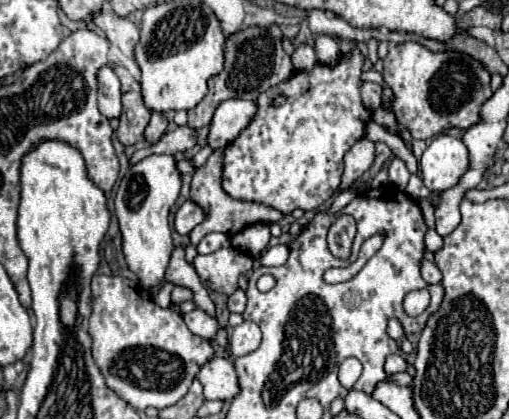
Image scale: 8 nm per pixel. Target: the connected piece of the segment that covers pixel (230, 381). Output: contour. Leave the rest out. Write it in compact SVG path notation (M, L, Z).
M215 357L199 371L199 381L205 391L205 399L231 401L239 395L239 379L235 365L225 357Z

